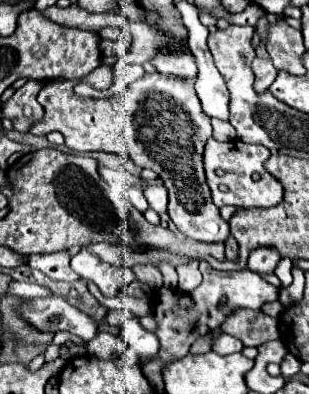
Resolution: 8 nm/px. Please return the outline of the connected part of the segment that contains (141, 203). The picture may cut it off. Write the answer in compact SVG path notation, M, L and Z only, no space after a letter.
M129 189L129 193L127 193L127 199L131 201L131 205L133 207L137 207L139 211L145 211L149 205L147 205L147 199L145 199L145 195L143 195L143 189Z

